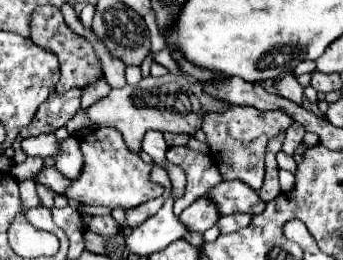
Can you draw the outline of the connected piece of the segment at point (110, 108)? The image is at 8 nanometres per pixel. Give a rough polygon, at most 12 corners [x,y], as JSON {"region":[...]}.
{"region":[[179,75],[111,89],[87,109],[135,153],[149,129],[195,133],[227,103]]}

